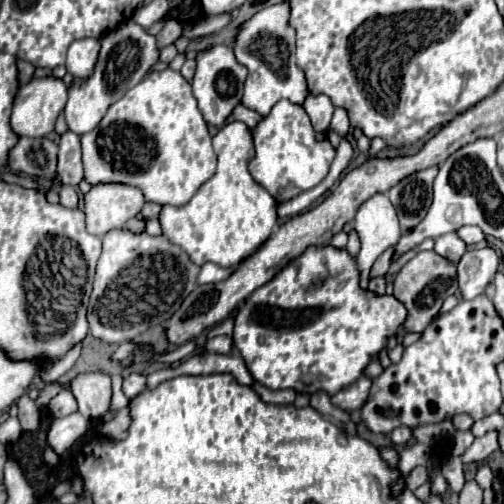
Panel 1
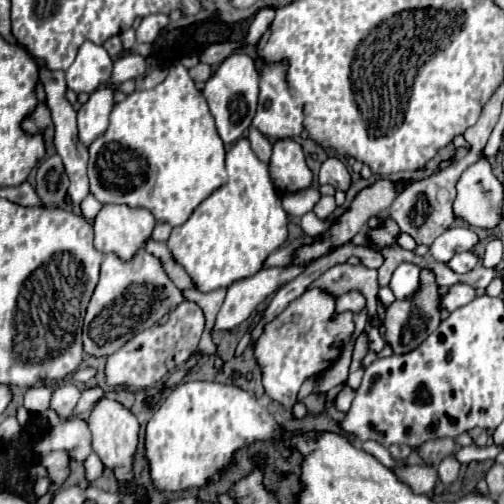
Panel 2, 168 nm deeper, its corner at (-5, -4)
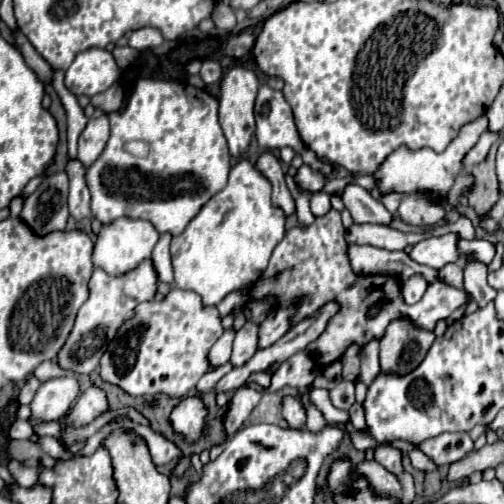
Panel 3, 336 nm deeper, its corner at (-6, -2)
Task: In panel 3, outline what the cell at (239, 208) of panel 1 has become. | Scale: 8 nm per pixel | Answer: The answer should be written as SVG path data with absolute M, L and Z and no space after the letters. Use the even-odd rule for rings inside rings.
M240 160L230 170L224 190L202 206L180 236L172 238L176 288L200 294L204 306L216 306L226 294L248 286L266 270L272 250L286 232L284 212L272 206L270 192L272 184L248 160Z

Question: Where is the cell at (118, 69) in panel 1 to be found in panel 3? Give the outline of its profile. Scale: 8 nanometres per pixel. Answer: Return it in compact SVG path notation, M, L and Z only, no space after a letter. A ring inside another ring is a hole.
M108 116L88 120L78 142L78 160L84 164L84 168L88 168L100 156L108 142L108 136L110 136Z

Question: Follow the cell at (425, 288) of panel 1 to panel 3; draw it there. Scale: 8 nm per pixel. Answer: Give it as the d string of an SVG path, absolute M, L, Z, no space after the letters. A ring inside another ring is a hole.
M398 318L386 328L386 336L380 340L380 368L382 372L396 372L406 376L412 368L420 366L420 360L428 354L434 342L434 332L418 330L408 318Z

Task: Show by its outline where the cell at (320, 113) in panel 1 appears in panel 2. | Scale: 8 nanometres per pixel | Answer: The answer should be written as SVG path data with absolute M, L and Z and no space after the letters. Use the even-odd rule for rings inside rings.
M327 156L319 170L319 184L331 184L339 190L347 190L351 184L351 176L345 162L341 162L341 158L337 156Z

